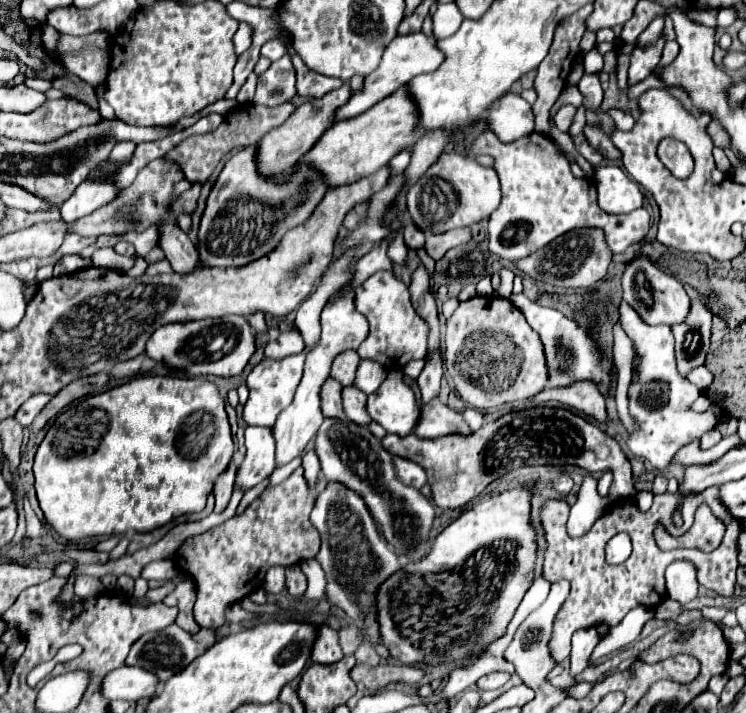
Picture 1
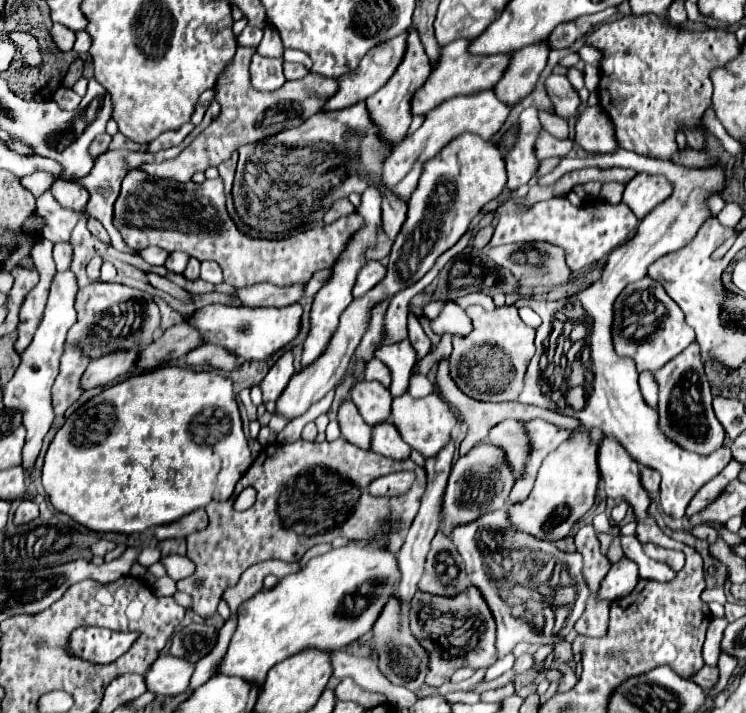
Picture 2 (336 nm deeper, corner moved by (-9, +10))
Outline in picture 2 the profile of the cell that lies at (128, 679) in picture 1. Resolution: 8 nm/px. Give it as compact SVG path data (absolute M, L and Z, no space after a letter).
M164 655L158 657L146 671L146 687L154 695L180 695L188 689L190 677L192 677L194 667L188 665L188 661Z

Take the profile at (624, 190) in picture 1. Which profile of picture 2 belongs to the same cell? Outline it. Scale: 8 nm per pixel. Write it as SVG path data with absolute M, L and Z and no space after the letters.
M636 173L626 183L622 203L626 203L636 213L636 217L644 219L656 205L668 199L670 193L672 193L672 183L666 177Z

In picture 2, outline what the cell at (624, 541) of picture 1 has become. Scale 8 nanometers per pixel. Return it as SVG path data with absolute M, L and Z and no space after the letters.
M622 557L604 577L600 595L610 597L610 601L622 599L633 591L639 581L638 565L634 561L630 561L628 557Z

